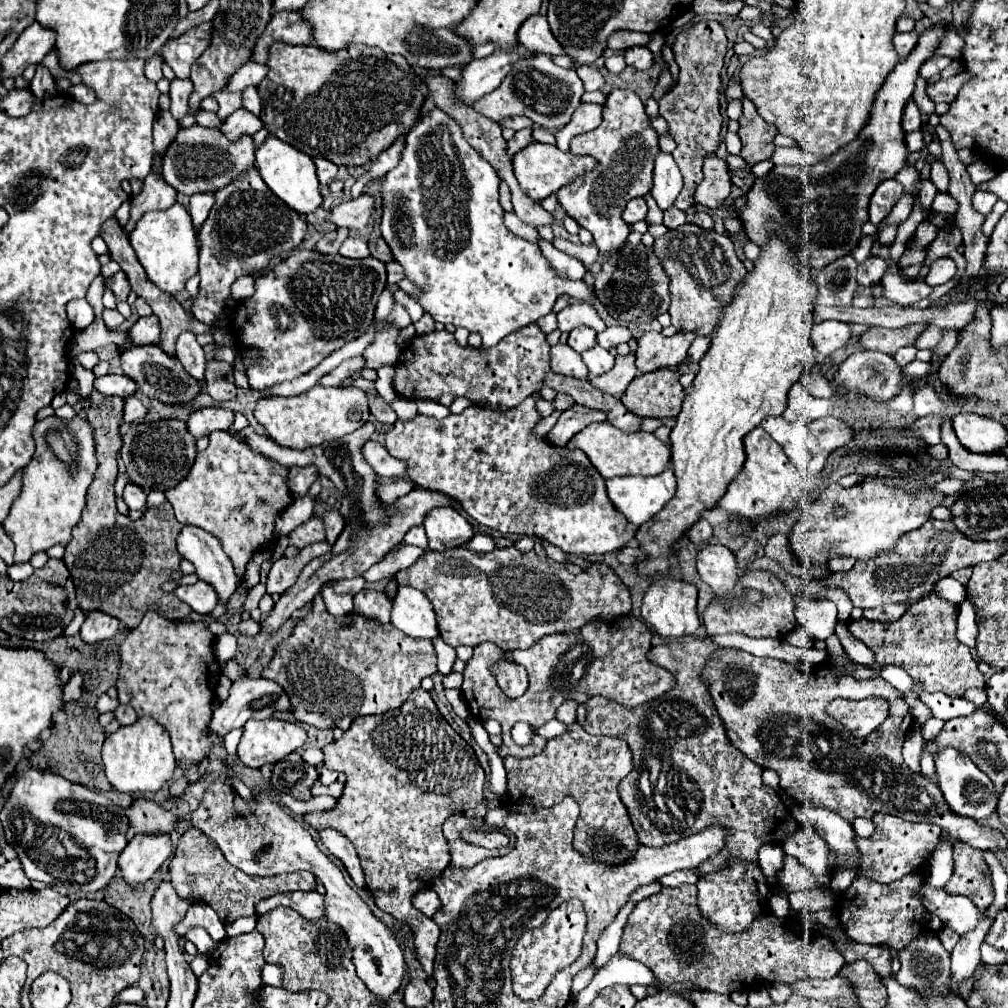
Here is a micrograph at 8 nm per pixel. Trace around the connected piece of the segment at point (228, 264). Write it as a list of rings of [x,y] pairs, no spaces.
[[[256,168],[248,170],[248,174],[240,174],[236,182],[230,182],[228,186],[218,190],[216,202],[210,210],[208,220],[198,228],[202,246],[200,246],[200,294],[194,300],[196,320],[208,326],[214,326],[224,312],[226,300],[232,296],[232,290],[230,290],[232,284],[242,276],[250,276],[250,274],[256,276],[264,272],[268,264],[272,262],[272,258],[280,256],[282,252],[296,250],[306,236],[306,228],[308,228],[306,218],[302,214],[296,214],[296,210],[292,210],[284,202],[280,202],[280,198],[276,198],[276,194],[272,194],[272,190],[264,186],[264,180],[260,178]]]

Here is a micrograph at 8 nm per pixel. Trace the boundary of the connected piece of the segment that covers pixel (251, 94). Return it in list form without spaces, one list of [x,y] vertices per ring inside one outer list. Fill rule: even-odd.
[[[248,86],[248,88],[244,90],[244,108],[250,110],[252,114],[260,116],[260,112],[262,112],[262,104],[260,104],[260,96],[258,96],[256,86]]]

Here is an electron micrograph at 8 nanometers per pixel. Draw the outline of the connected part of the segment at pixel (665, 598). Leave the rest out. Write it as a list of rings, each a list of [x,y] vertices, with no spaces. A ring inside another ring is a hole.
[[[658,578],[658,580],[654,580],[654,584],[650,584],[650,588],[644,596],[642,620],[652,632],[656,632],[662,638],[692,636],[700,628],[696,600],[698,600],[698,592],[692,584],[678,582],[678,580],[672,580],[672,578]]]

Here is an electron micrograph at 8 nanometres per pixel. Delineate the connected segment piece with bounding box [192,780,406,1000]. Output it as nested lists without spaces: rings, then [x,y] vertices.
[[[212,782],[208,786],[208,792],[204,794],[204,800],[200,802],[200,806],[192,812],[192,824],[196,828],[200,828],[208,838],[212,838],[218,848],[222,850],[222,854],[226,856],[226,860],[236,866],[238,870],[246,872],[246,874],[254,874],[254,876],[276,876],[276,874],[286,874],[286,872],[298,872],[298,870],[308,870],[312,872],[324,886],[326,886],[326,918],[328,922],[332,924],[338,924],[346,938],[348,938],[348,944],[352,948],[352,962],[356,966],[356,972],[358,976],[362,978],[362,982],[382,1000],[388,1000],[398,988],[392,988],[392,986],[398,986],[400,980],[402,980],[402,974],[406,972],[406,962],[404,962],[404,950],[400,946],[400,940],[398,936],[382,922],[378,920],[372,910],[368,908],[368,904],[358,896],[356,890],[352,890],[348,886],[348,882],[344,880],[344,874],[340,872],[340,868],[336,864],[332,864],[328,860],[328,856],[316,846],[314,838],[310,836],[310,832],[300,824],[296,822],[290,814],[286,814],[286,810],[282,806],[278,806],[276,802],[270,800],[268,794],[260,794],[260,798],[254,796],[254,802],[246,802],[244,798],[240,798],[232,786],[228,782]]]

